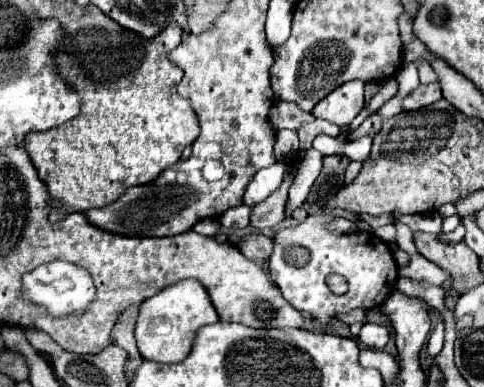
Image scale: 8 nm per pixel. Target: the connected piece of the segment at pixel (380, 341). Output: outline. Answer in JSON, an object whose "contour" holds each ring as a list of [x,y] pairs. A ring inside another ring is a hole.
{"contour":[[[364,323],[362,331],[360,331],[360,341],[364,345],[368,345],[370,349],[382,349],[390,341],[388,327],[378,325],[378,323]]]}

